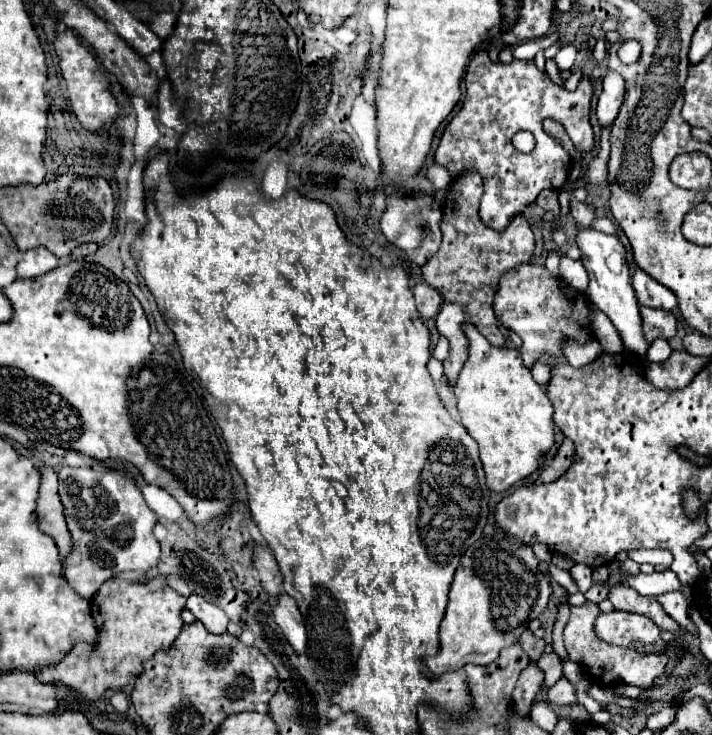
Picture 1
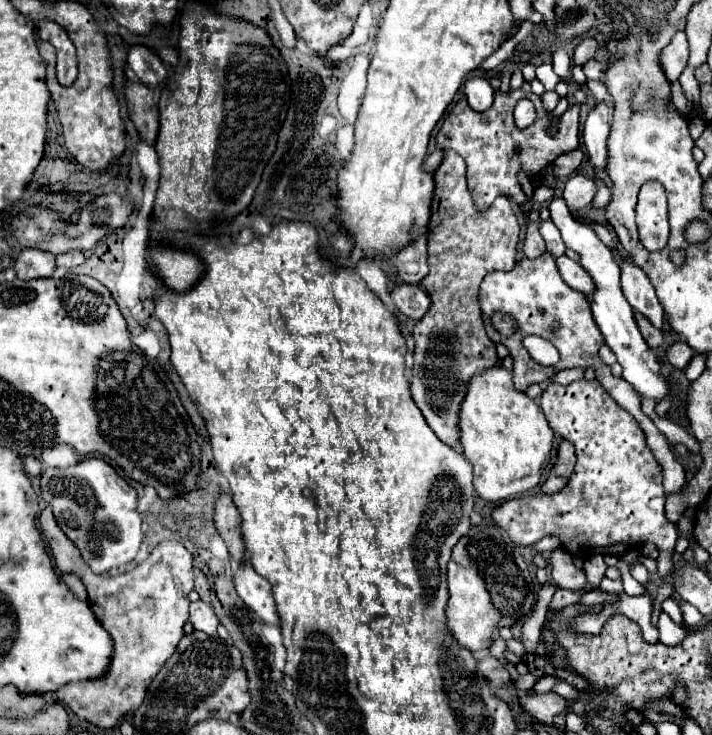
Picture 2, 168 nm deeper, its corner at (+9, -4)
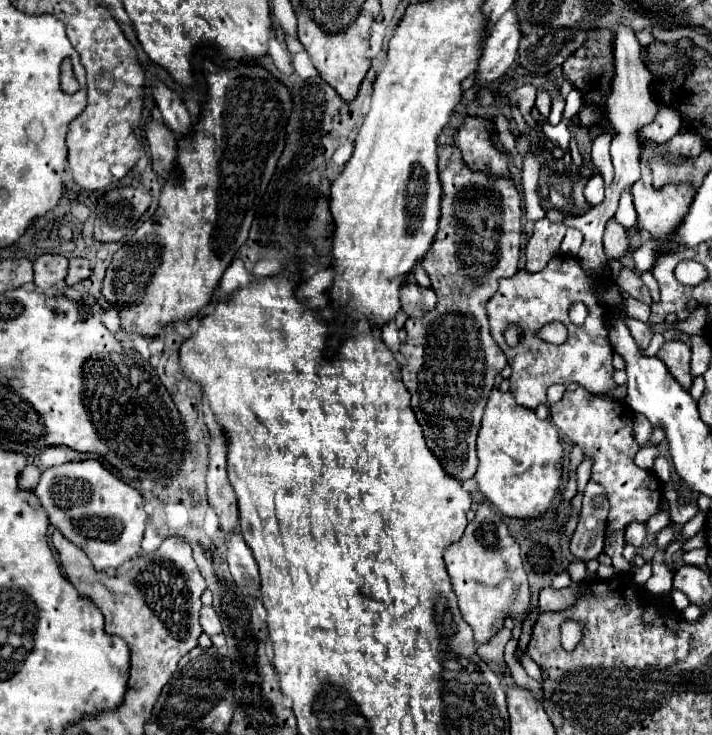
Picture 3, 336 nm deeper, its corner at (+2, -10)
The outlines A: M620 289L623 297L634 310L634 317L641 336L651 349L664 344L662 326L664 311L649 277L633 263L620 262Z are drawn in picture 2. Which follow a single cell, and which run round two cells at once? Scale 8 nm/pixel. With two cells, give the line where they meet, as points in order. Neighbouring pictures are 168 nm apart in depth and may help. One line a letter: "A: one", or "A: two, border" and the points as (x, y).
A: two, border (634, 313), (640, 312), (656, 328), (661, 329)

